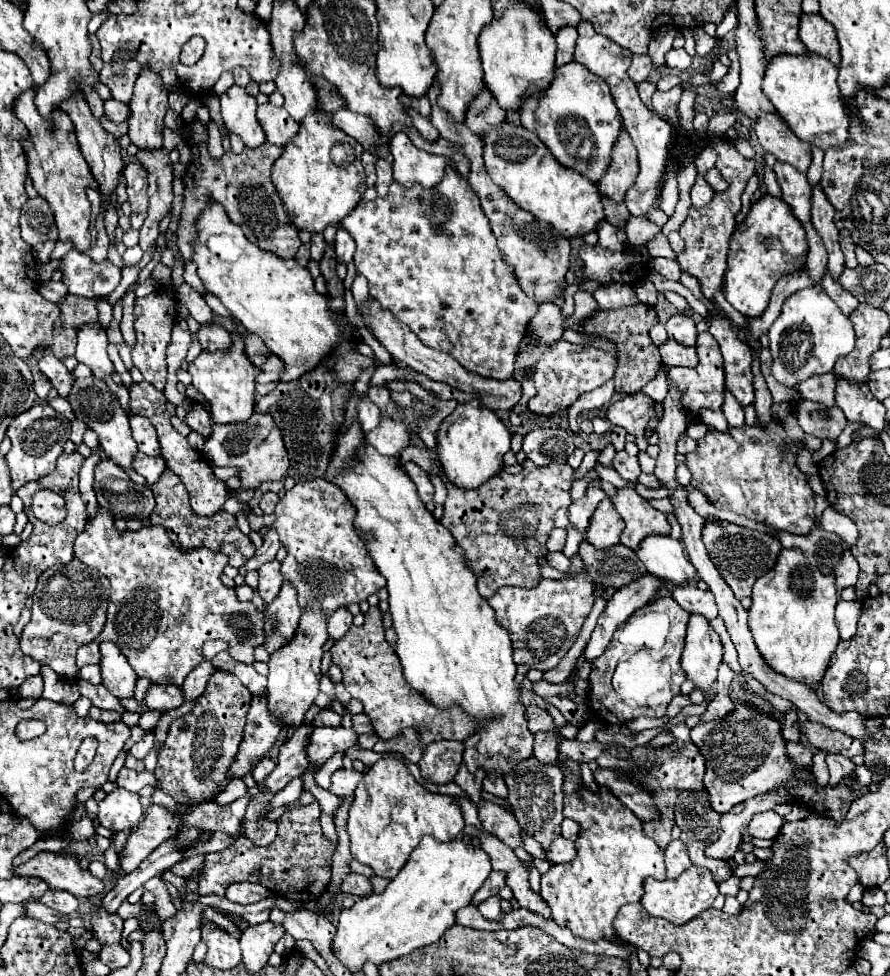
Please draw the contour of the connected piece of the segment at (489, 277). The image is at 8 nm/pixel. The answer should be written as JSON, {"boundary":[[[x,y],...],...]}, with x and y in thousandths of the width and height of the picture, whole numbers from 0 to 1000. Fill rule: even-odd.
{"boundary":[[[500,170],[500,180],[498,184],[487,191],[484,195],[478,195],[473,189],[466,189],[462,193],[455,193],[451,191],[448,186],[442,186],[437,191],[437,197],[435,201],[426,201],[421,203],[419,207],[410,207],[406,205],[397,217],[392,221],[388,221],[383,225],[383,232],[397,242],[397,246],[401,248],[401,258],[399,258],[399,273],[401,273],[401,279],[408,281],[412,287],[415,287],[415,297],[417,297],[417,303],[424,305],[428,309],[428,314],[433,314],[435,318],[442,320],[442,324],[453,330],[455,334],[462,336],[462,340],[478,352],[478,355],[484,355],[484,357],[491,357],[491,359],[500,359],[504,361],[520,377],[525,377],[527,381],[534,381],[538,385],[545,385],[545,387],[556,387],[556,389],[572,389],[576,387],[576,381],[579,381],[579,365],[583,361],[583,350],[588,348],[590,340],[592,340],[592,334],[597,330],[597,326],[601,324],[606,311],[594,305],[585,293],[583,293],[583,285],[579,283],[579,277],[576,273],[572,273],[567,266],[565,266],[565,258],[558,254],[558,246],[552,238],[552,232],[549,232],[549,225],[547,221],[543,219],[543,213],[540,213],[540,207],[538,207],[538,201],[531,197],[531,193],[527,191],[527,186],[522,182],[513,182],[513,176],[507,172],[507,170]]]}

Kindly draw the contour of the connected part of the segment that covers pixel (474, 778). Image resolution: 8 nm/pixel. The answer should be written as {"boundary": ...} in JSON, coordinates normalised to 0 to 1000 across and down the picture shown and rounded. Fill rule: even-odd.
{"boundary":[[[522,785],[516,787],[513,795],[511,795],[511,801],[529,816],[531,822],[540,822],[540,801],[545,797],[545,789],[543,787],[536,787],[534,791],[527,791]]]}

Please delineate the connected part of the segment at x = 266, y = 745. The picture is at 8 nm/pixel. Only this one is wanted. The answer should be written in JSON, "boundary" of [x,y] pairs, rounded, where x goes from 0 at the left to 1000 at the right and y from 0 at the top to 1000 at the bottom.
{"boundary":[[[284,713],[282,725],[278,732],[278,744],[275,744],[273,760],[269,764],[266,777],[257,785],[255,799],[251,803],[246,803],[246,809],[253,809],[257,799],[273,797],[280,791],[284,791],[289,781],[307,766],[320,740],[316,740],[316,736],[309,736],[302,730],[304,727],[302,727],[300,715],[298,713]]]}

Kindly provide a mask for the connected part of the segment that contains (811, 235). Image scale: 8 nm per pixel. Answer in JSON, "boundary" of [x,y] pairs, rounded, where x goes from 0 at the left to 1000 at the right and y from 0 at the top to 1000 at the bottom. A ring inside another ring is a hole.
{"boundary":[[[904,230],[904,236],[907,236],[907,248],[909,248],[907,275],[909,275],[909,283],[916,287],[916,293],[920,293],[929,275],[929,256],[913,230]]]}

